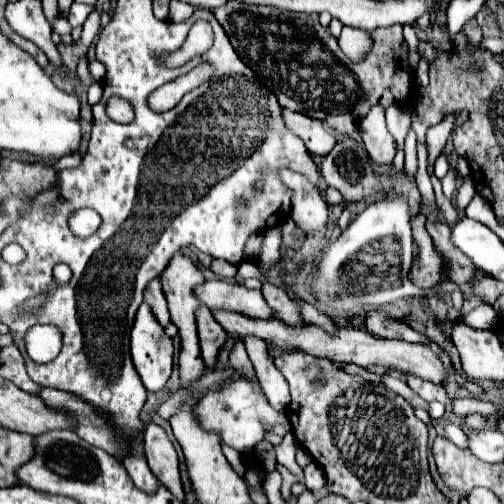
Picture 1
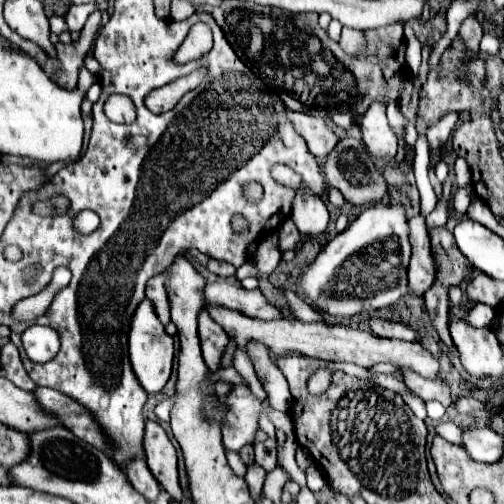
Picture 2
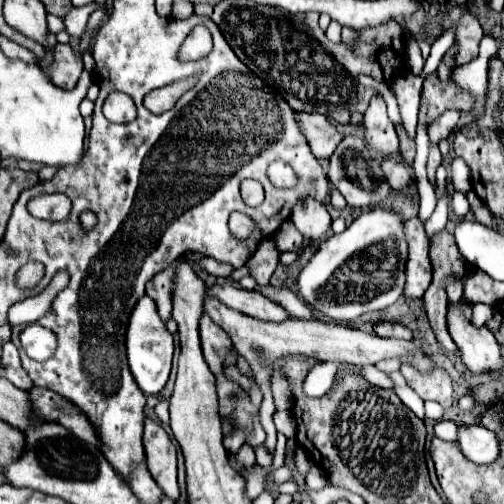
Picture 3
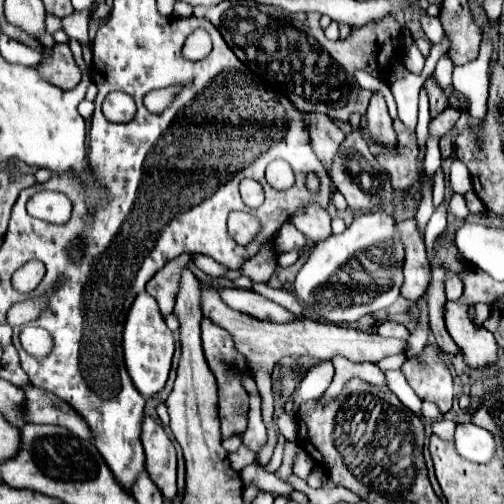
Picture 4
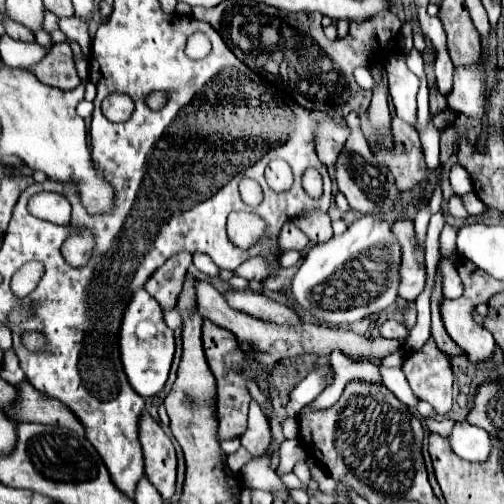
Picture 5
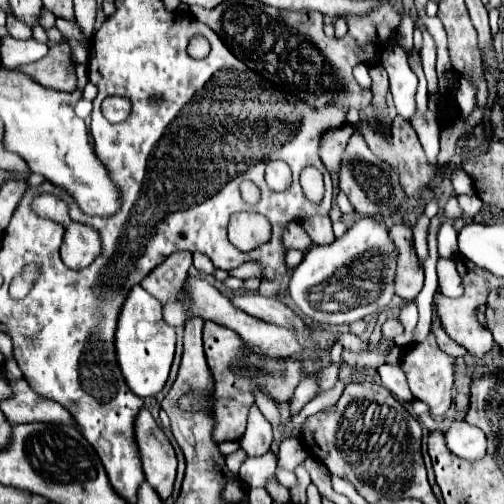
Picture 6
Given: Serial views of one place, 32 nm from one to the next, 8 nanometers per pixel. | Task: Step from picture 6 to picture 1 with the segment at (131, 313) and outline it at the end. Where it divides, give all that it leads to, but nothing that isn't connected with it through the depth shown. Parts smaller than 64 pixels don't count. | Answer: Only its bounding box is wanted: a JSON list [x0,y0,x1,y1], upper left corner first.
[130,304,172,392]

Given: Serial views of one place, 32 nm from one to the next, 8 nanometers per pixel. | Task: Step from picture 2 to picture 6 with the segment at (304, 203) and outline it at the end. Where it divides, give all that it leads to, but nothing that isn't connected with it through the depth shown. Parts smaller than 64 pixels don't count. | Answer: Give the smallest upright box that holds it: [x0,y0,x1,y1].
[300,216,334,246]

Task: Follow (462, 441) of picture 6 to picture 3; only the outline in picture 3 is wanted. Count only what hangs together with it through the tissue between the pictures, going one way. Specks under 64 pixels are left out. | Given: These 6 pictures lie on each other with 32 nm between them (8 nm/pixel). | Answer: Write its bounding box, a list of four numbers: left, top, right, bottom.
[458,426,498,464]

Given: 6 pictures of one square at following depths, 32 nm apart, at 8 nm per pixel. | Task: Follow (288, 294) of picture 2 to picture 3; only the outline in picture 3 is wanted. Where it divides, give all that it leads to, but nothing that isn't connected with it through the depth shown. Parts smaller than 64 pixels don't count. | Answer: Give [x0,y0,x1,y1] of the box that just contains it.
[255,285,312,320]

